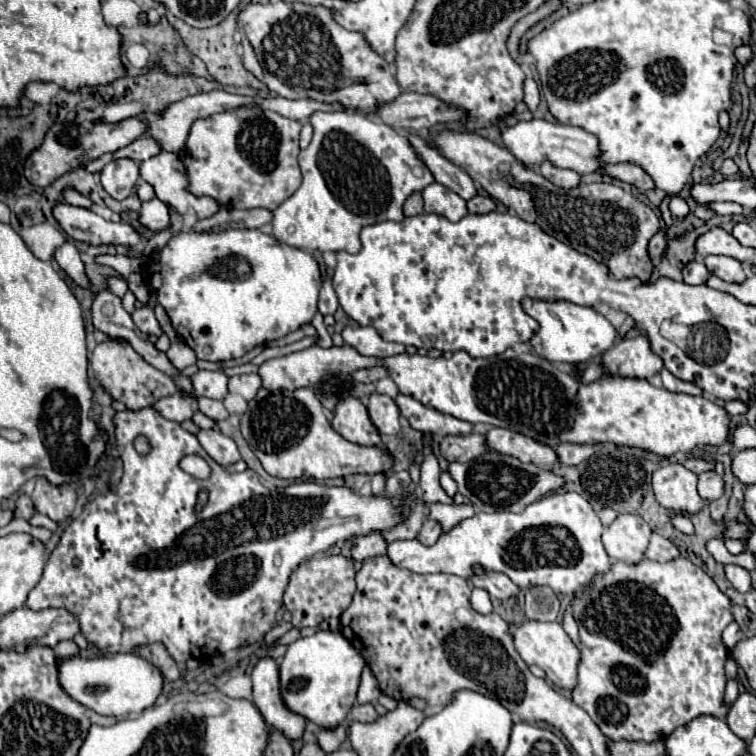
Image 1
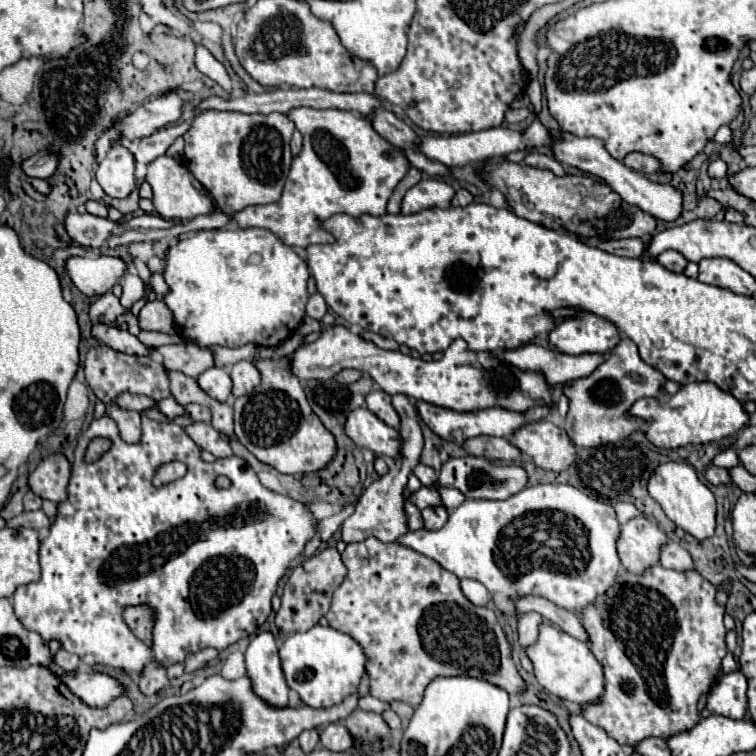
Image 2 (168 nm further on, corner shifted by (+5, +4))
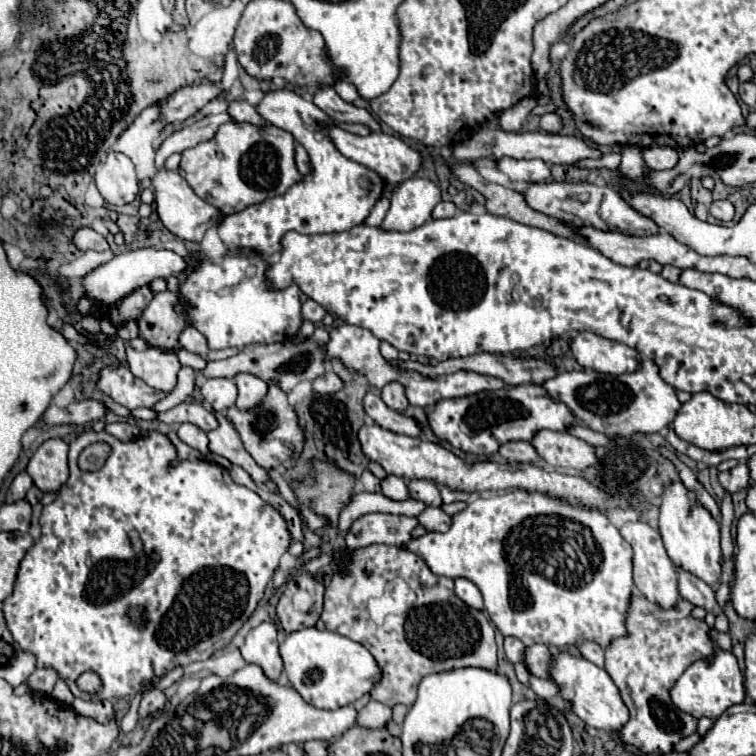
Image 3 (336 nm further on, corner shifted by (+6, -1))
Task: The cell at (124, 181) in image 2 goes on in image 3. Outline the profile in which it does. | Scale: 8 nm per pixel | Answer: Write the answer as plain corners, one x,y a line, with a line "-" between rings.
121,152
107,154
107,160
95,172
95,182
97,182
101,196
109,204
115,204
115,206
129,204
139,194
135,166
131,158

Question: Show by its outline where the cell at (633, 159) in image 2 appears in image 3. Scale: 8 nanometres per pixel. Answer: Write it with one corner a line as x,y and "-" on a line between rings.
645,148
643,160
651,170
669,170
677,164
679,152
675,148

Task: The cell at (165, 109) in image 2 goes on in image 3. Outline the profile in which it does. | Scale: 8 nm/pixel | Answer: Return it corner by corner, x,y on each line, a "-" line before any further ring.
211,82
179,88
175,94
171,94
171,98
159,104
159,120
165,124
165,128
171,126
173,122
183,122
195,112
199,112
209,100
217,98
219,94
221,88
213,86

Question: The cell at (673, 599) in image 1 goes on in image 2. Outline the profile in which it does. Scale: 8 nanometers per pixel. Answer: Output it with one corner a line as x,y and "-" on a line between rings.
660,563
648,569
648,573
632,575
624,573
616,585
596,599
596,605
588,605
580,615
584,629
590,635
590,649
604,667
606,691
598,705
584,707
584,717
602,727
620,745
634,747
646,737
670,739
678,733
690,731
698,723
698,699
708,689
712,673
720,669
726,649
724,607
714,601
716,587
706,581
698,571
680,577
672,569
664,569

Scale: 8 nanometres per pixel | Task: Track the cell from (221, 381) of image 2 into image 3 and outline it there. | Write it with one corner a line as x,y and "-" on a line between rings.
207,378
199,390
203,400
217,412
227,410
237,398
237,388
231,378

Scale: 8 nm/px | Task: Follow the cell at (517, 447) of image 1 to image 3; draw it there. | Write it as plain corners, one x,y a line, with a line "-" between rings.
539,430
535,438
531,438
537,454
555,468
563,470
585,470
595,464
595,450
587,442
571,436
569,432
555,430

